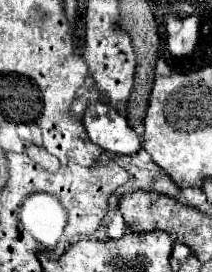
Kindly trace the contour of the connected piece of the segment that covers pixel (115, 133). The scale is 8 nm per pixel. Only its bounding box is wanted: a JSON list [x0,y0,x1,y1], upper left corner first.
[84,103,142,155]

